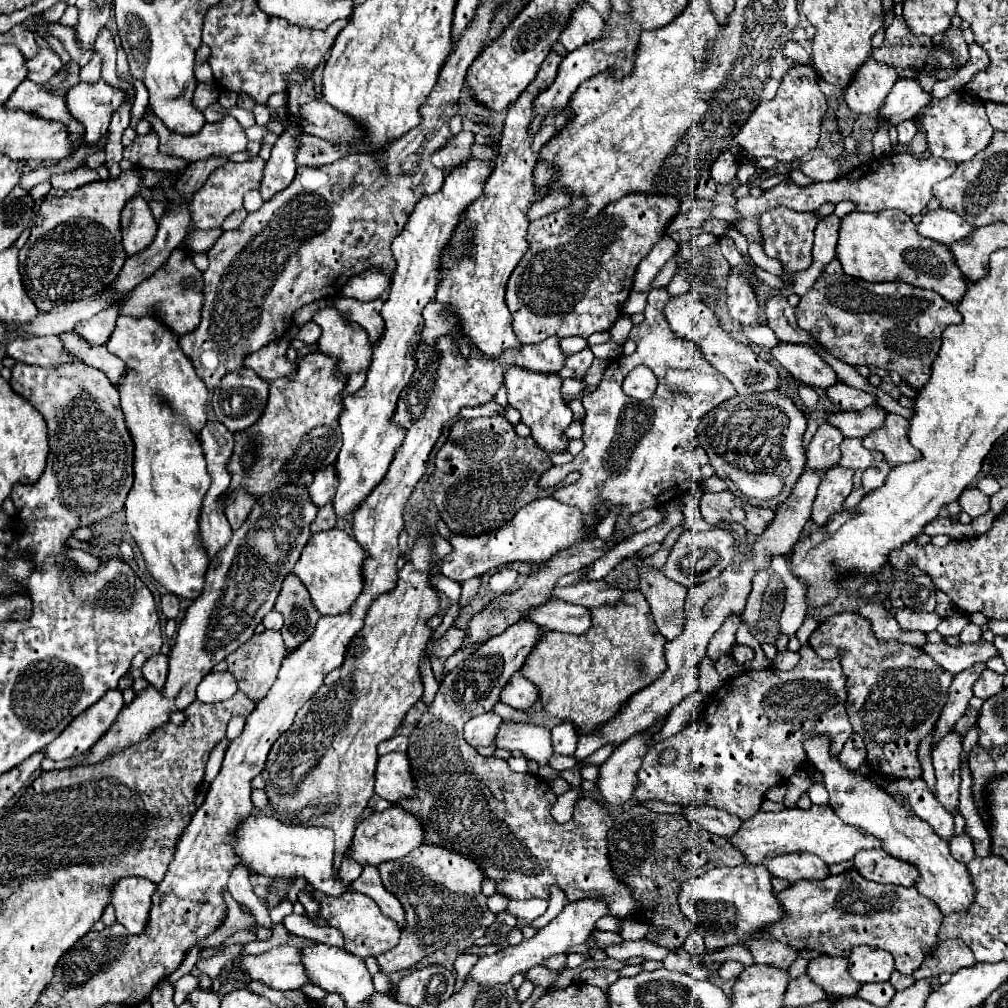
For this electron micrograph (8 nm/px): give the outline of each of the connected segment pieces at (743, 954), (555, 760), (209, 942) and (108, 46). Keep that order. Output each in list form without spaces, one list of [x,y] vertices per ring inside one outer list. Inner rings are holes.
[[[732,945],[720,952],[702,955],[702,959],[708,962],[735,960],[741,962],[745,967],[755,963],[749,949],[743,945]]]
[[[552,755],[552,761],[548,761],[548,765],[556,771],[564,771],[564,769],[572,769],[578,765],[578,761],[574,757],[564,757],[564,755]]]
[[[224,889],[224,903],[228,905],[228,917],[226,917],[224,925],[220,925],[220,929],[218,929],[216,933],[212,933],[212,937],[206,937],[204,941],[200,941],[200,947],[212,949],[212,947],[222,945],[224,939],[230,937],[230,935],[234,935],[236,931],[242,931],[242,929],[250,931],[250,927],[256,929],[254,923],[258,923],[258,921],[256,921],[252,915],[244,913],[244,911],[240,909],[238,901],[234,901],[232,895],[230,895],[230,891],[226,891],[226,889]]]
[[[102,29],[98,39],[96,39],[96,51],[102,53],[102,79],[112,85],[112,87],[122,87],[128,89],[130,99],[134,99],[134,87],[130,83],[120,81],[116,75],[116,45],[112,35],[108,33],[108,29]]]

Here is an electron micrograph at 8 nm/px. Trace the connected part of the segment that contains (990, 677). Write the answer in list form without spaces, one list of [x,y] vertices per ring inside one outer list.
[[[984,669],[980,679],[974,683],[974,695],[980,697],[982,701],[986,701],[988,697],[994,697],[996,693],[1000,693],[1002,687],[1002,677],[990,669]]]

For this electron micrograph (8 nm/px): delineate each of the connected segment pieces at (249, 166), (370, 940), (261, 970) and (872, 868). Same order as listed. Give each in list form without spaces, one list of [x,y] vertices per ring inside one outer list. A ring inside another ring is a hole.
[[[252,157],[244,163],[224,163],[222,167],[218,167],[208,181],[202,187],[202,193],[194,193],[190,197],[190,213],[192,213],[192,225],[188,227],[188,231],[192,229],[212,229],[212,227],[220,227],[222,221],[236,209],[242,209],[242,199],[244,193],[250,189],[258,189],[260,181],[262,181],[262,169],[264,169],[264,159],[262,157]]]
[[[314,891],[314,897],[320,901],[320,911],[318,911],[318,919],[314,921],[320,927],[334,927],[340,929],[344,935],[344,943],[346,943],[346,951],[366,959],[366,957],[376,957],[392,947],[398,945],[400,941],[400,927],[396,927],[396,923],[388,917],[384,917],[384,913],[380,911],[380,907],[376,905],[376,901],[372,901],[370,897],[362,895],[362,893],[342,893],[340,897],[328,897],[324,893]]]
[[[290,945],[272,947],[260,955],[244,955],[240,971],[252,981],[260,981],[272,989],[300,989],[308,983],[300,963],[300,951]]]
[[[868,849],[868,851],[860,851],[854,857],[856,863],[856,871],[876,883],[884,883],[884,885],[902,885],[902,887],[912,887],[918,871],[906,863],[900,861],[888,853],[884,853],[882,849]]]

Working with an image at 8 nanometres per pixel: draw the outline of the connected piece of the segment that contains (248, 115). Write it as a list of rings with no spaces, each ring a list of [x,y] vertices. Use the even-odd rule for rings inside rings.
[[[234,107],[234,109],[228,111],[228,115],[236,117],[238,123],[240,123],[244,129],[248,129],[250,125],[254,125],[254,113],[252,113],[252,111],[246,111],[246,109],[240,109],[240,107]]]

